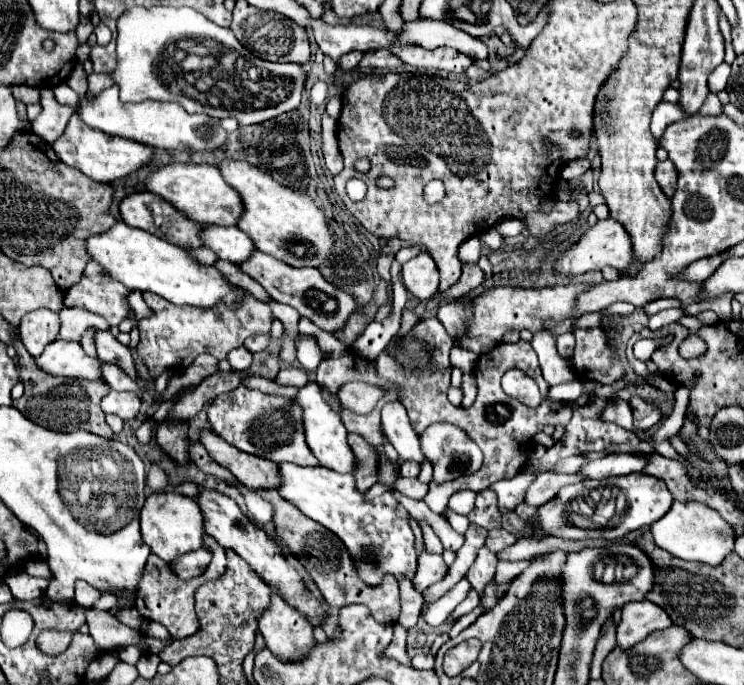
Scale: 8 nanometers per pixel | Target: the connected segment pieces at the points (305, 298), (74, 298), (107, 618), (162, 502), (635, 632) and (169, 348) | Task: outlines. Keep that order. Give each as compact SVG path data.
M254 249L250 259L240 263L238 267L244 273L248 273L252 279L256 279L272 299L292 305L294 309L298 309L300 315L308 317L322 331L328 331L328 333L338 331L346 323L348 315L358 307L356 301L350 295L344 295L344 291L336 291L336 287L332 287L326 279L322 279L318 269L312 269L312 267L302 267L302 269L288 267L288 263L280 263L278 259L272 259L270 255L262 253L258 249Z
M88 263L80 283L72 285L66 293L66 307L82 307L100 317L106 313L112 327L128 315L122 303L124 295L128 295L128 289L122 283L110 279L98 263Z
M88 609L86 623L90 627L90 635L92 635L94 643L104 653L112 653L120 647L130 647L130 645L142 649L142 641L146 639L146 635L142 631L126 627L124 623L120 623L116 617L108 615L106 611Z
M160 491L146 497L146 503L140 513L140 527L144 543L152 549L152 553L156 553L166 563L188 551L196 551L202 547L204 529L202 529L200 507L192 497L178 495L174 491Z
M648 599L630 601L622 607L622 619L616 627L618 645L628 649L636 645L640 639L644 639L648 633L668 629L670 625L672 625L672 619L656 603Z
M148 291L144 293L144 301L152 309L152 315L140 319L138 323L140 343L136 353L148 367L152 379L156 379L168 367L186 369L200 353L210 353L216 359L224 359L226 353L240 347L246 337L270 333L270 323L274 317L270 307L258 301L252 293L244 293L244 299L236 309L230 309L222 303L216 305L216 309L202 309L192 305L178 307Z

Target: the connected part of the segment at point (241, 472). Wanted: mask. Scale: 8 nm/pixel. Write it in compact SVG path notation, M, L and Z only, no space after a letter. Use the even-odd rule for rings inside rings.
M202 429L200 431L200 443L206 447L210 457L218 461L222 467L226 467L240 483L244 483L250 489L256 487L276 487L278 475L276 475L276 463L248 455L220 439L216 431L212 429Z

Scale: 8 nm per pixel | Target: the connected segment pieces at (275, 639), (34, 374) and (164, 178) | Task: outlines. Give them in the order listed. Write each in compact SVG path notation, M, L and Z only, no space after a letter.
M272 589L270 605L260 617L258 625L268 649L280 659L298 659L312 647L312 623L306 615L288 607L288 603Z
M16 339L12 345L16 349L20 379L24 383L24 395L18 401L14 401L14 407L24 417L28 417L32 423L46 427L46 429L52 429L52 431L70 433L70 431L84 429L84 431L100 435L100 437L108 437L108 439L112 437L112 429L104 421L104 411L100 409L100 399L110 391L104 383L88 381L88 379L44 375L44 371L40 371L36 367L34 357L28 355L28 351L24 351L24 345L20 343L20 339Z
M170 163L160 165L146 177L146 189L150 193L166 199L176 211L188 215L188 219L198 223L216 223L216 225L236 225L236 219L242 215L240 197L228 183L224 183L220 171L214 165L194 165L194 163Z

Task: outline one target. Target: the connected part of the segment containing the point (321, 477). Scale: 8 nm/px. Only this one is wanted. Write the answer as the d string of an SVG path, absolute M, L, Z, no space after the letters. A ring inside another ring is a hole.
M280 463L280 485L278 493L282 499L296 505L306 517L324 525L336 533L350 555L358 561L356 567L360 577L368 585L380 583L382 575L392 573L396 579L408 575L410 579L416 573L416 551L414 551L414 531L410 527L408 511L392 497L384 493L372 501L364 501L362 493L356 491L352 475L336 473L328 467L300 467L294 463Z

